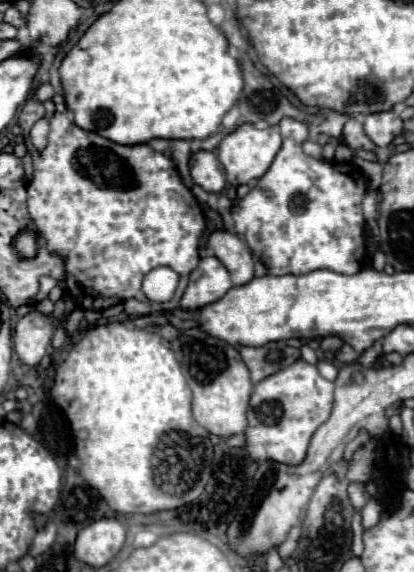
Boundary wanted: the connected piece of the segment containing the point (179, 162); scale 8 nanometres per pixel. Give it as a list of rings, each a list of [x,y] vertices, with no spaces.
[[[154,138],[148,142],[156,152],[162,152],[166,156],[172,158],[172,162],[176,164],[180,176],[182,176],[182,182],[192,188],[194,182],[190,178],[190,172],[188,172],[188,158],[190,158],[190,142],[188,140],[162,140],[162,138]]]

